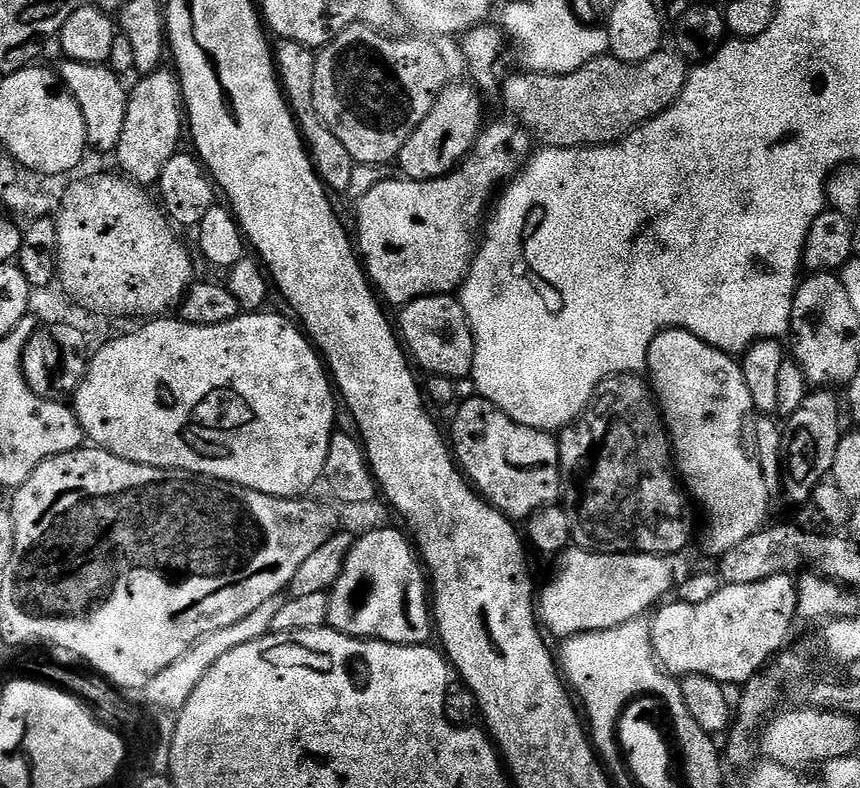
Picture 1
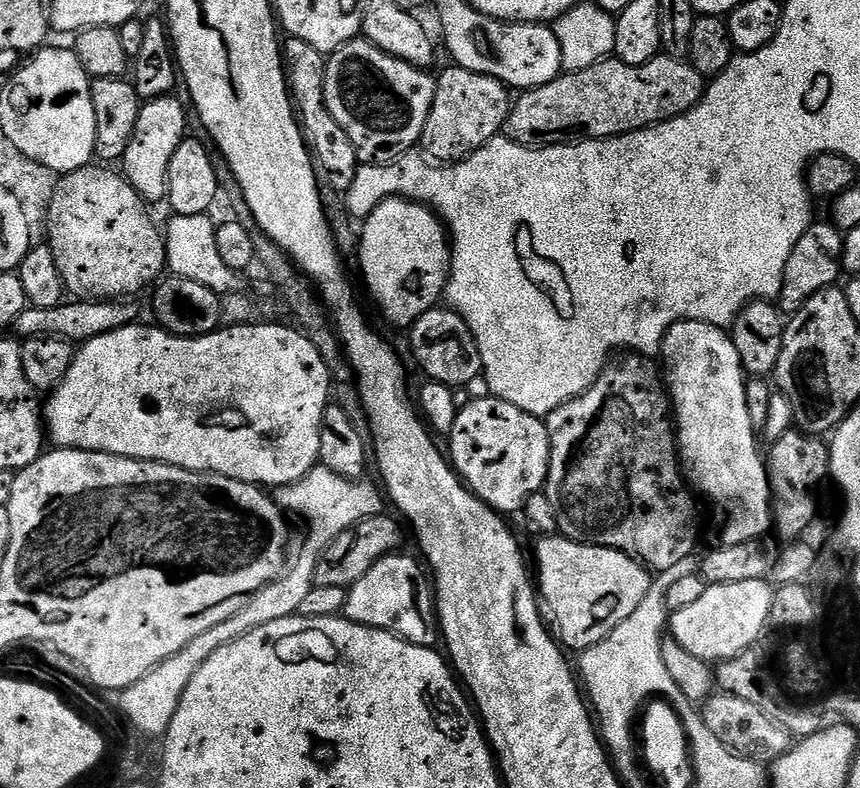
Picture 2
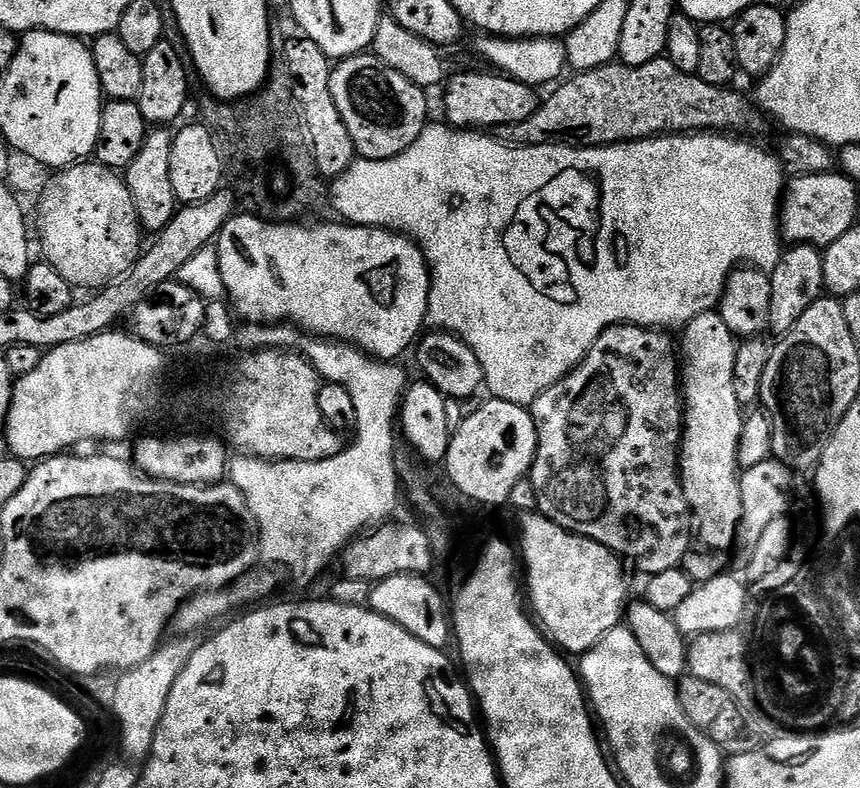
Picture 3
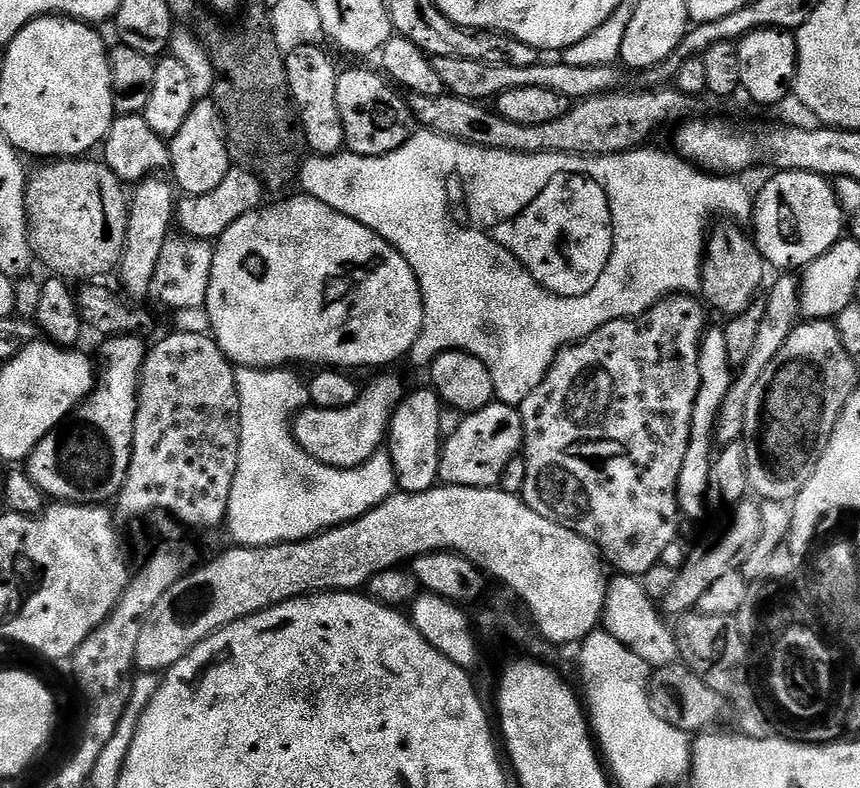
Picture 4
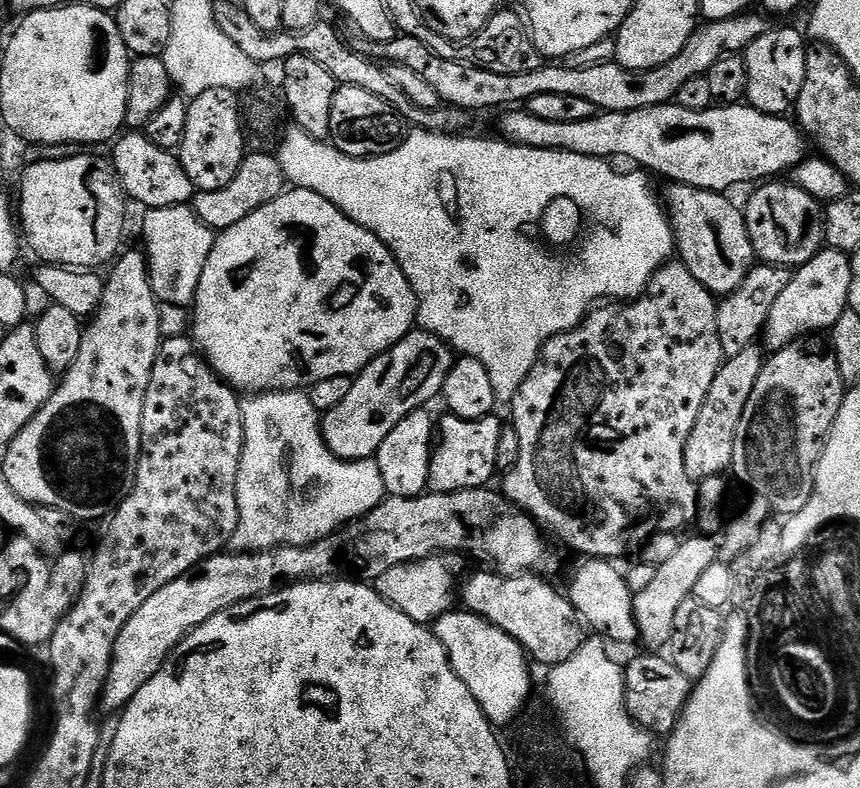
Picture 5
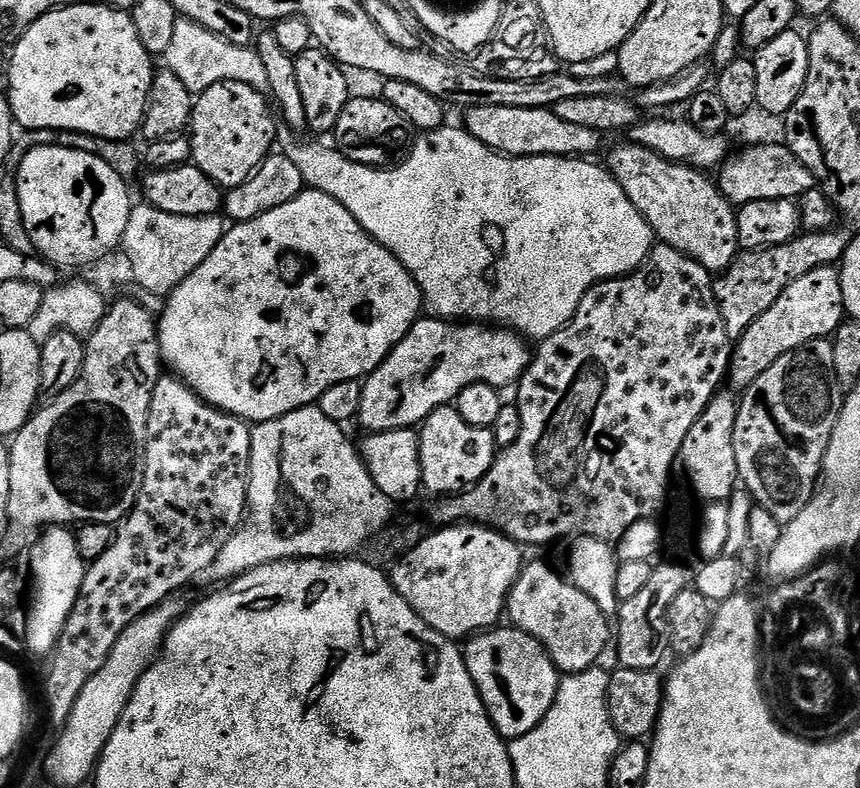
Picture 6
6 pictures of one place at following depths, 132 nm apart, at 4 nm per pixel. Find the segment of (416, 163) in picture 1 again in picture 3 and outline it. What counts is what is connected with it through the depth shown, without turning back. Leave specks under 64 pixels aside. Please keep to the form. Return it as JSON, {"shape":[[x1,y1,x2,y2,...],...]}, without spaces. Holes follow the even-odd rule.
{"shape":[[492,70,484,71,488,72,460,72,453,80,451,77,447,81,443,89,443,119,451,127,457,130,499,130,507,124,526,122,530,114,540,109,542,100,536,97,537,89,533,85,523,84]]}

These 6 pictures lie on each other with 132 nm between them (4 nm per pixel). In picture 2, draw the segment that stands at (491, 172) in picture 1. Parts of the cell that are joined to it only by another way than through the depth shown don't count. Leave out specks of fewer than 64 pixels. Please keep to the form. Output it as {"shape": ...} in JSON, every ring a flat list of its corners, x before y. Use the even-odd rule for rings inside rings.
{"shape":[[384,200,363,221,358,255,364,263,364,280,378,307,392,324,407,329,422,314,441,303,452,269,449,233,431,208,413,200]]}

